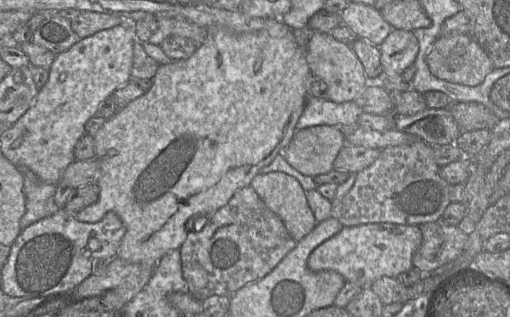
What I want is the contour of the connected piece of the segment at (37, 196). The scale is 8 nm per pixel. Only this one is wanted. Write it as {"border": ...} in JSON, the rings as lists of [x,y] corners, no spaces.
{"border":[[[16,166],[22,173],[24,178],[23,192],[25,194],[26,211],[20,220],[21,231],[29,225],[49,216],[47,202],[51,198],[54,201],[57,184],[47,184],[39,179],[39,177],[26,166]]]}

